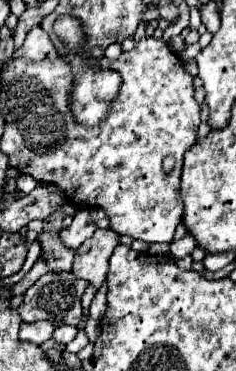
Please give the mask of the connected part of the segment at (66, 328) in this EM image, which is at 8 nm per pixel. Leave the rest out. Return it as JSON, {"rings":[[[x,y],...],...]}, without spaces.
{"rings":[[[60,325],[60,327],[56,327],[52,337],[54,337],[54,341],[58,341],[62,345],[68,345],[76,337],[76,333],[78,333],[76,327],[72,327],[72,325]]]}

